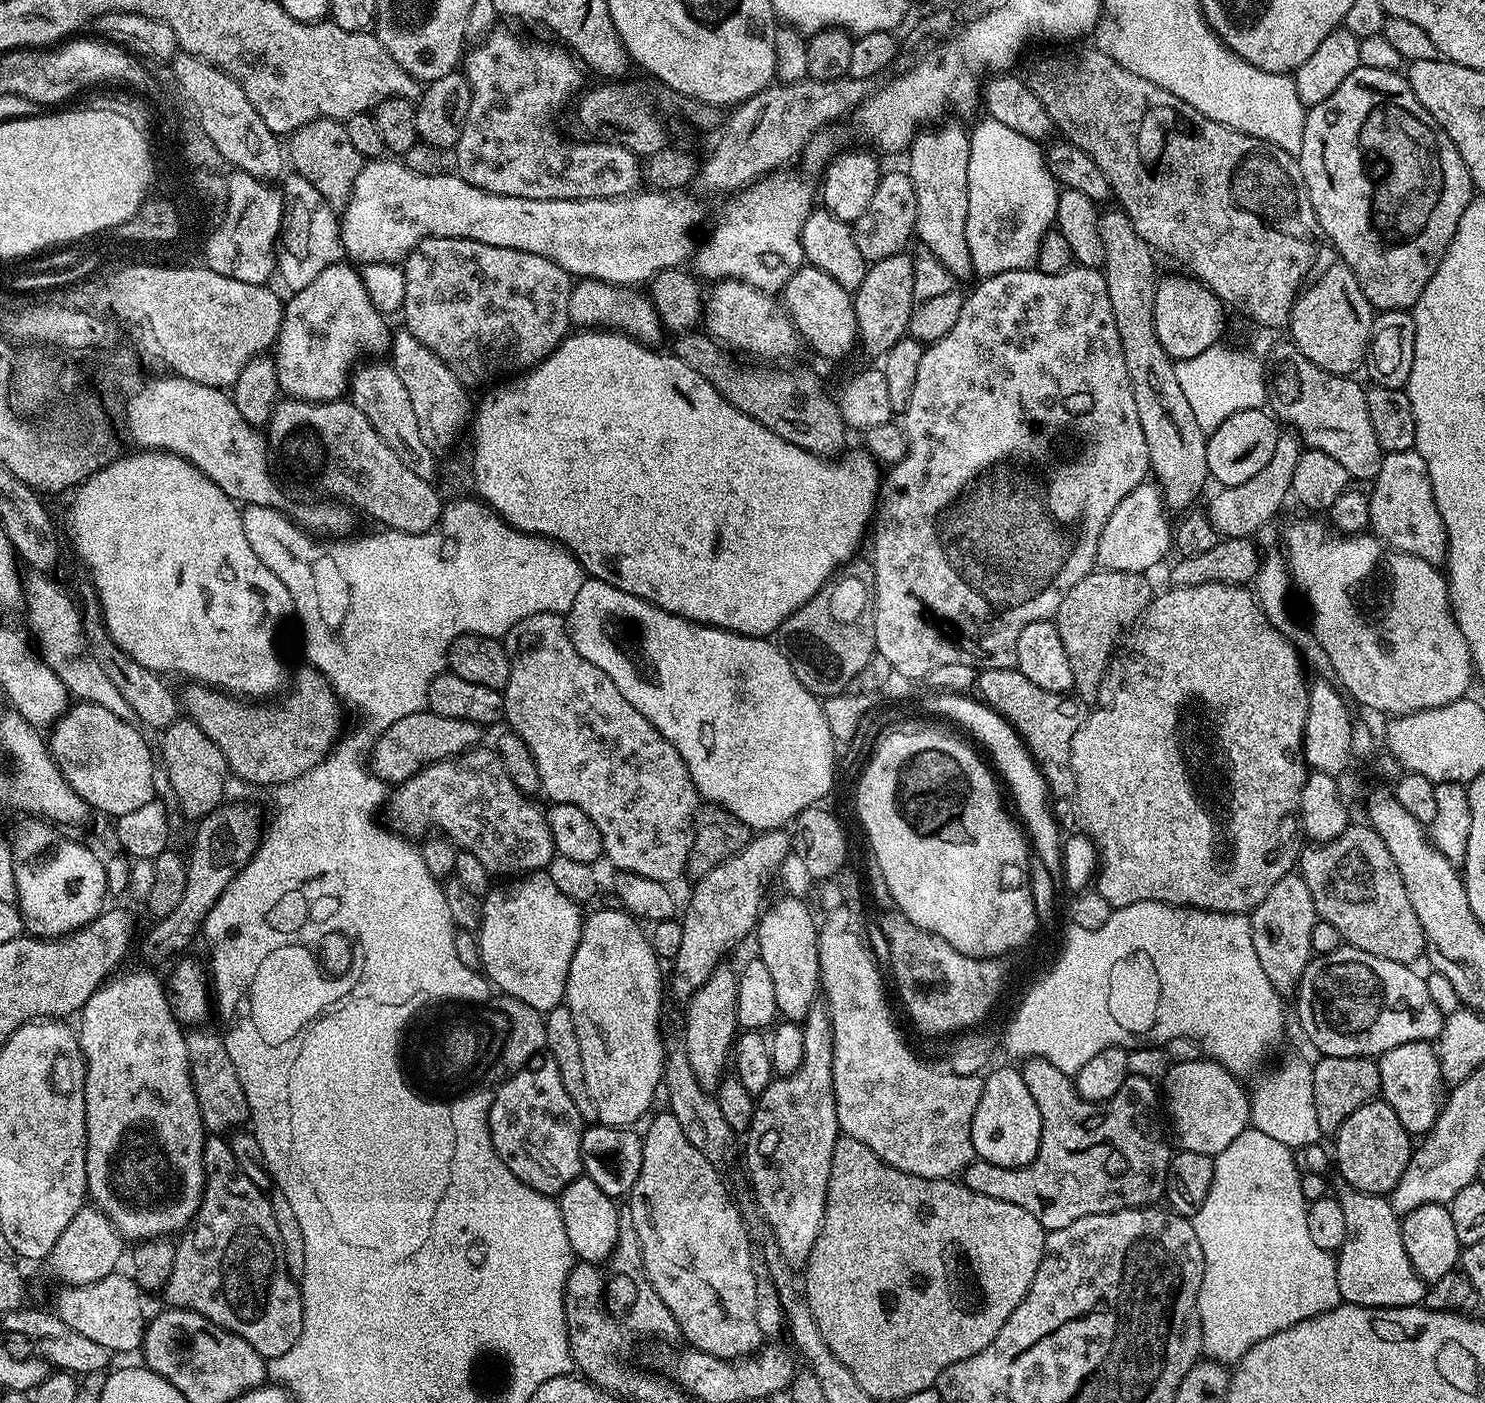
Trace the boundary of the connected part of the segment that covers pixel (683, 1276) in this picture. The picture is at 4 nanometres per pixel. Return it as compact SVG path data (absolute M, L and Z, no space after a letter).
M663 1111L653 1115L647 1121L648 1129L643 1129L642 1170L638 1170L638 1182L634 1182L626 1200L626 1210L634 1218L634 1230L638 1230L644 1269L658 1298L674 1314L680 1336L688 1339L691 1347L723 1360L739 1360L741 1356L751 1356L762 1344L756 1321L756 1272L752 1269L748 1228L716 1169L719 1167L686 1138L672 1111Z

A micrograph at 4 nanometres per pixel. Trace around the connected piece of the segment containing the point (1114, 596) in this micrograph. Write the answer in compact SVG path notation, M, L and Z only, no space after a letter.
M1093 570L1066 598L1062 598L1062 606L1058 606L1054 623L1058 634L1062 638L1062 646L1066 646L1066 658L1070 658L1070 670L1074 670L1072 687L1075 695L1085 705L1092 706L1097 703L1100 696L1100 683L1104 680L1104 671L1108 668L1108 659L1112 656L1112 643L1116 640L1116 624L1135 625L1139 621L1148 605L1154 599L1154 591L1148 585L1149 577L1139 572L1123 572L1122 570Z

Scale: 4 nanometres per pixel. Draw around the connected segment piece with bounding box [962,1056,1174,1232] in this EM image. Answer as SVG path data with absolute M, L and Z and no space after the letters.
M1033 1056L1025 1059L1022 1064L1024 1081L1026 1086L1030 1086L1030 1094L1034 1094L1034 1102L1038 1102L1038 1110L1042 1118L1042 1138L1038 1146L1038 1154L1024 1168L999 1168L990 1162L979 1158L972 1161L962 1173L962 1182L970 1190L974 1190L974 1194L986 1194L986 1198L999 1198L1002 1202L1014 1202L1014 1206L1022 1206L1022 1210L1030 1210L1030 1214L1034 1214L1034 1218L1038 1218L1038 1222L1048 1232L1054 1230L1062 1230L1066 1226L1070 1226L1070 1222L1078 1222L1078 1218L1086 1218L1090 1214L1098 1214L1099 1212L1116 1212L1120 1208L1142 1208L1152 1206L1157 1203L1156 1200L1165 1195L1168 1191L1168 1171L1170 1170L1170 1162L1174 1155L1174 1148L1171 1143L1169 1145L1164 1141L1164 1128L1166 1132L1166 1124L1160 1121L1160 1110L1162 1114L1162 1096L1158 1091L1157 1085L1146 1077L1129 1075L1122 1082L1122 1086L1118 1090L1118 1094L1114 1094L1114 1098L1103 1100L1095 1104L1089 1100L1084 1100L1078 1094L1073 1077L1067 1076L1062 1070L1058 1070L1058 1066L1050 1066L1050 1062L1046 1062L1040 1056Z

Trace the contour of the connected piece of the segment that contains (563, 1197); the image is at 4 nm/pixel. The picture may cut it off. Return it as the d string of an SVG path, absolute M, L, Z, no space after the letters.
M581 1174L560 1192L558 1203L562 1226L566 1226L566 1238L570 1238L573 1257L585 1264L602 1264L609 1260L618 1242L621 1209L616 1208L617 1201L606 1195L598 1182L594 1182L586 1174Z

